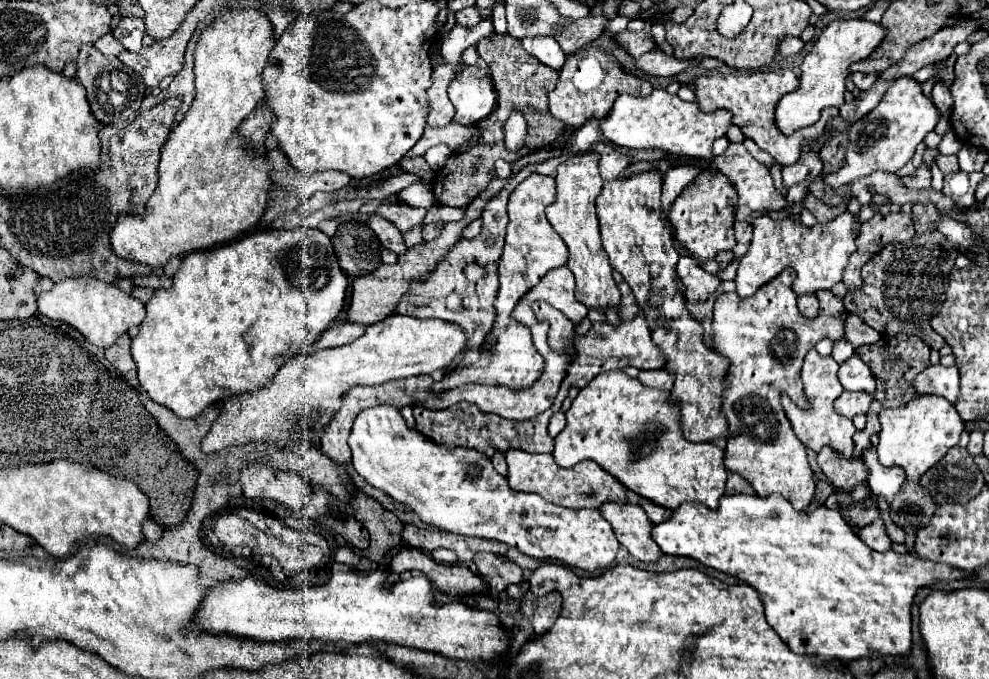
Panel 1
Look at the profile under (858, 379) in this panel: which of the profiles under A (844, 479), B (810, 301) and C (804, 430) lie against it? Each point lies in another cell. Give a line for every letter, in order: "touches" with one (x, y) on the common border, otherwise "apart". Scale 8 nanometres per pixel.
A: apart
B: apart
C: touches (839, 379)

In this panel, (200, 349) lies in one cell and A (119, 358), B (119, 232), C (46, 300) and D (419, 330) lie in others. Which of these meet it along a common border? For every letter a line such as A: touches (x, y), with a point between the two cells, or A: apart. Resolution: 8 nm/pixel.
A: touches (131, 354)
B: touches (219, 244)
C: touches (145, 315)
D: touches (264, 383)

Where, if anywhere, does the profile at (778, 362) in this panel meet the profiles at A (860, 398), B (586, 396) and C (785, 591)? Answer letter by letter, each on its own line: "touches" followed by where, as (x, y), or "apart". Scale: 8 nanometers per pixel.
A: apart
B: touches (723, 461)
C: touches (783, 497)

